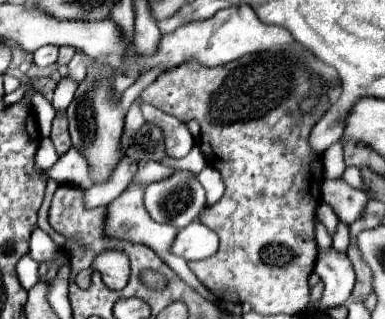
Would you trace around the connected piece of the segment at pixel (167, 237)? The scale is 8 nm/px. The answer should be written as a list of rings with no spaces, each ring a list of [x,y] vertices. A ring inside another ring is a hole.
[[[135,185],[131,189],[127,189],[123,195],[119,195],[109,207],[107,207],[107,215],[105,215],[105,237],[109,239],[123,239],[123,241],[131,241],[131,243],[141,243],[141,245],[147,245],[151,247],[187,285],[191,285],[191,289],[195,289],[199,295],[205,295],[209,301],[217,303],[217,297],[199,283],[199,279],[195,277],[195,273],[189,269],[187,261],[181,259],[181,257],[175,257],[173,253],[169,253],[169,247],[171,247],[171,241],[175,239],[175,233],[177,229],[171,227],[171,225],[159,225],[155,223],[149,213],[143,209],[143,189],[145,185]]]

